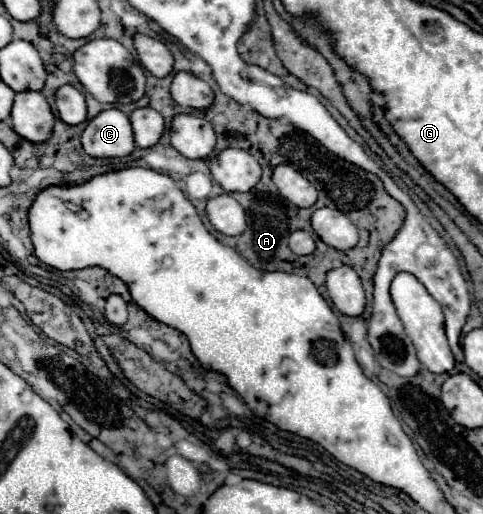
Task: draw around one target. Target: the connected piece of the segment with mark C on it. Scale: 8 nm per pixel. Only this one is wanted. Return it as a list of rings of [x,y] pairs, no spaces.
[[[117,108],[99,112],[83,130],[81,142],[93,158],[127,156],[135,150],[129,118]]]

